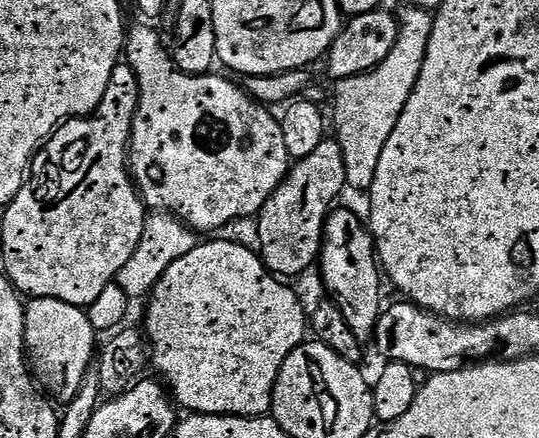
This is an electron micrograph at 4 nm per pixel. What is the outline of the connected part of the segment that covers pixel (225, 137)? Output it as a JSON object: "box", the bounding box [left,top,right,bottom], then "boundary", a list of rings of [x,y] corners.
{"box":[124,24,288,228],"boundary":[[[142,24],[134,31],[129,31],[128,37],[124,42],[124,58],[138,77],[138,111],[134,117],[134,127],[130,133],[130,148],[128,151],[128,169],[136,183],[136,189],[142,195],[143,202],[147,207],[153,208],[158,212],[169,212],[181,219],[194,218],[194,214],[202,214],[202,206],[206,206],[206,198],[202,202],[194,202],[194,194],[202,194],[202,186],[210,186],[210,222],[220,222],[224,228],[231,225],[233,218],[246,218],[257,215],[262,206],[274,195],[274,189],[281,184],[286,176],[288,169],[288,158],[280,149],[282,140],[282,123],[277,117],[273,118],[271,112],[263,103],[251,97],[245,89],[234,82],[229,82],[226,78],[221,78],[215,72],[204,74],[185,74],[174,61],[171,51],[162,47],[162,38],[153,30],[153,25]]]}

